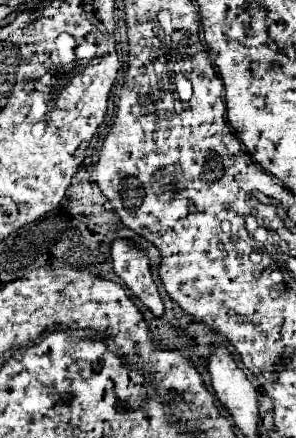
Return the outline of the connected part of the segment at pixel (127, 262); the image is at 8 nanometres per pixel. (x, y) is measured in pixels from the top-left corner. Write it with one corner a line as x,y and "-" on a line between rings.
116,239
112,243
112,261
114,273
124,281
132,295
136,295
156,317
160,317
164,307
152,279
146,251
130,239

